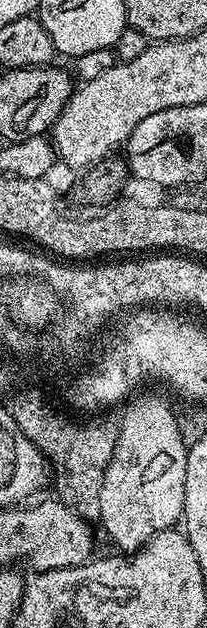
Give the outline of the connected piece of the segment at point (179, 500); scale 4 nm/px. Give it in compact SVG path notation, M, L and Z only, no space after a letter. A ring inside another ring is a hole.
M139 393L133 398L130 398L126 405L124 406L124 413L121 419L121 423L117 425L116 428L116 445L113 448L113 453L111 459L108 461L108 465L104 471L103 487L100 489L99 493L99 507L100 515L98 517L100 525L102 524L106 533L109 535L110 539L125 553L137 552L142 546L146 544L157 533L161 533L165 529L174 528L180 519L184 516L185 509L185 499L186 499L186 461L188 447L184 445L182 439L182 433L178 427L178 414L172 411L170 405L159 395L155 393Z

